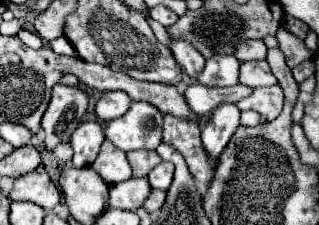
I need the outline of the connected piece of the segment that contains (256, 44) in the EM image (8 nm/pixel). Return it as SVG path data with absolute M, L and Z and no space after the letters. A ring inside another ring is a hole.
M249 39L237 45L235 55L239 61L259 61L259 59L265 59L267 47L261 39Z

